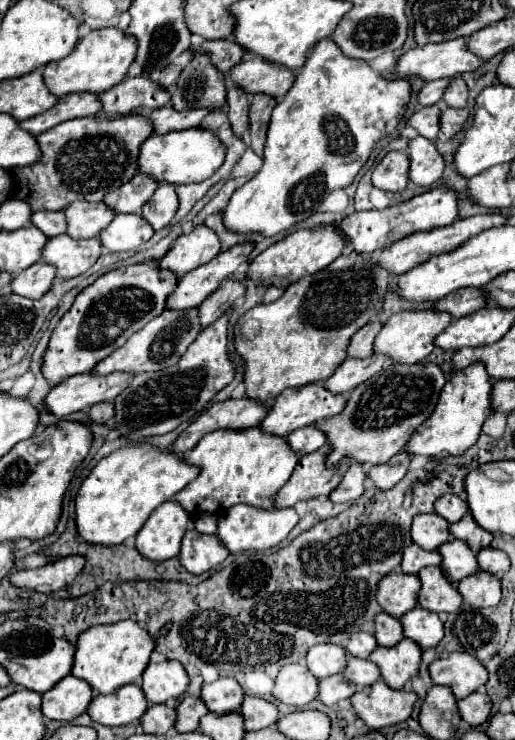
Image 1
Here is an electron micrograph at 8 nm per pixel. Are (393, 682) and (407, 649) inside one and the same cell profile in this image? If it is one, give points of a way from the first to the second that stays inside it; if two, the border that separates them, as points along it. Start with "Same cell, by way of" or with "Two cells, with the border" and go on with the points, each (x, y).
Same cell, by way of (391, 666)

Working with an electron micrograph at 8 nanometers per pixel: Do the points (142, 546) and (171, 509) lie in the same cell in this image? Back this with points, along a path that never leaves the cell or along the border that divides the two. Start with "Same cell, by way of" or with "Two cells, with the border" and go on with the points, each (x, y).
Same cell, by way of (157, 545)

